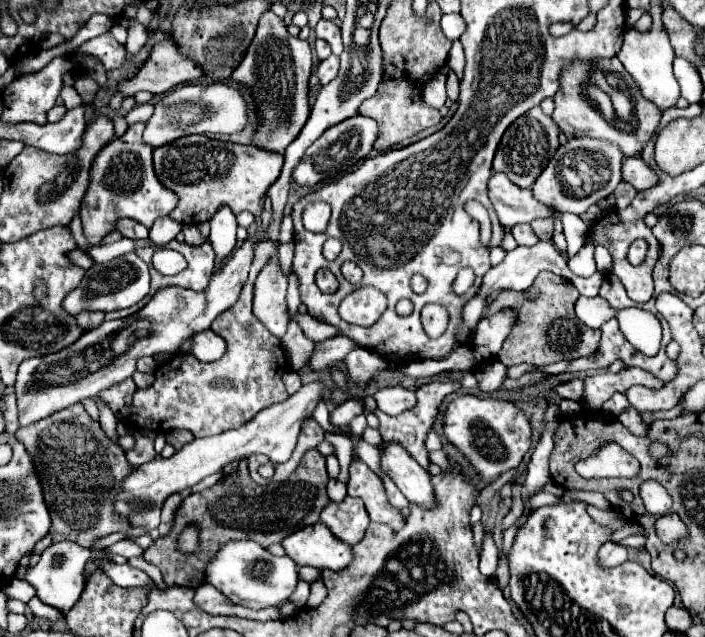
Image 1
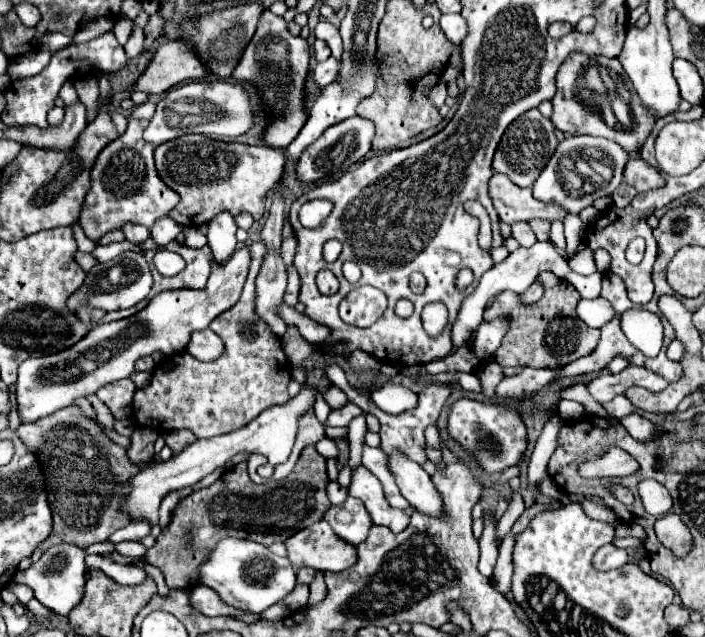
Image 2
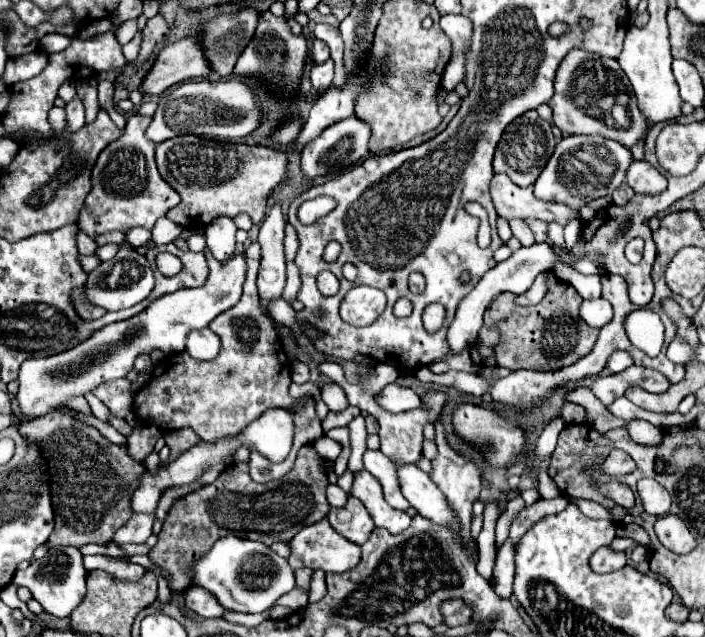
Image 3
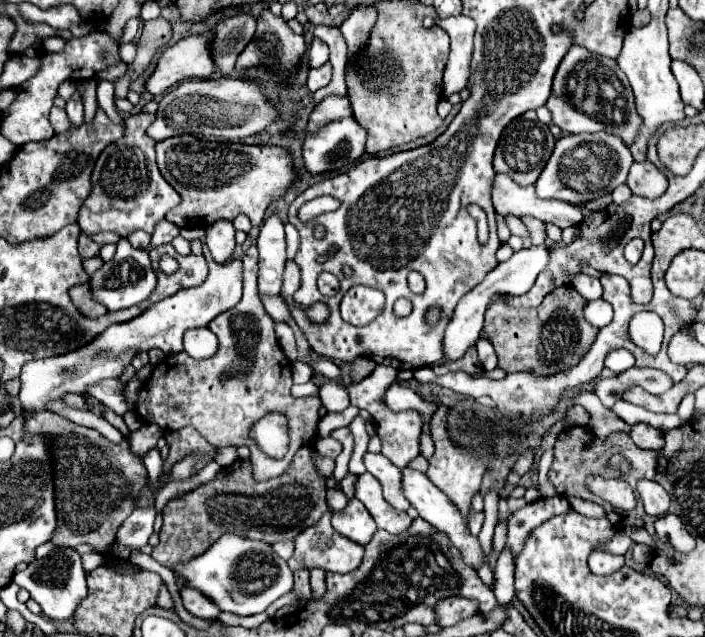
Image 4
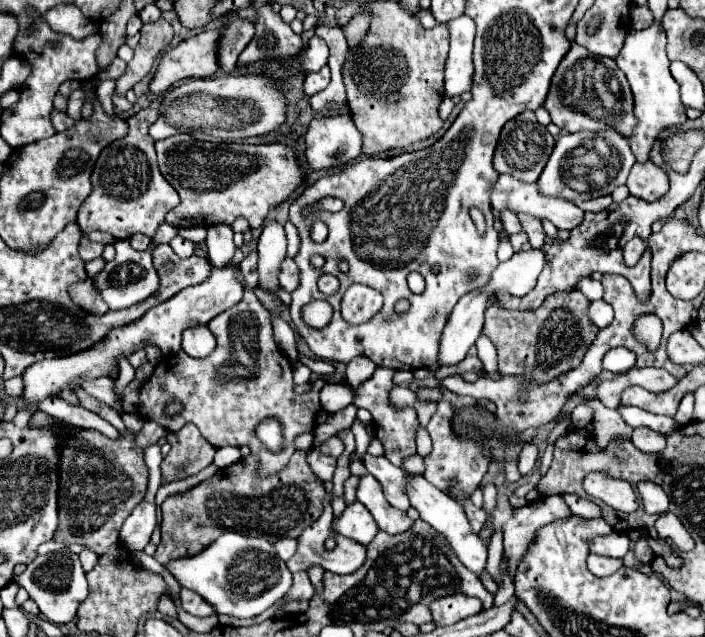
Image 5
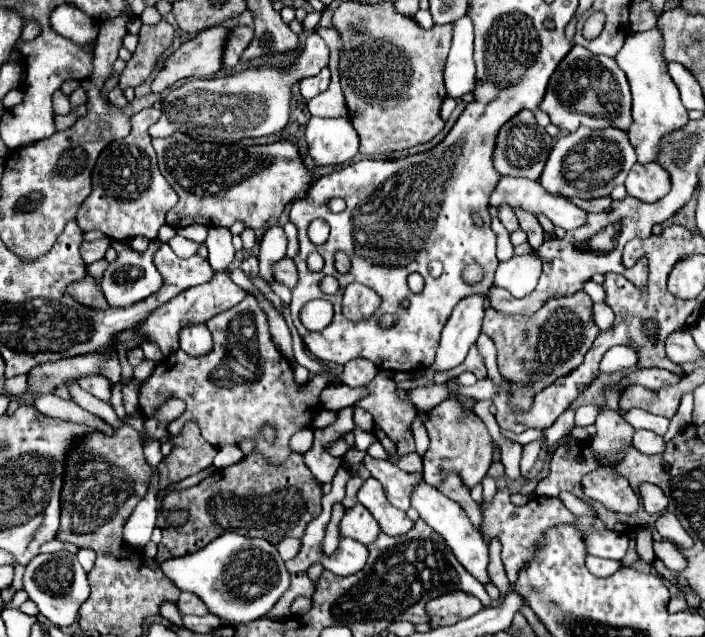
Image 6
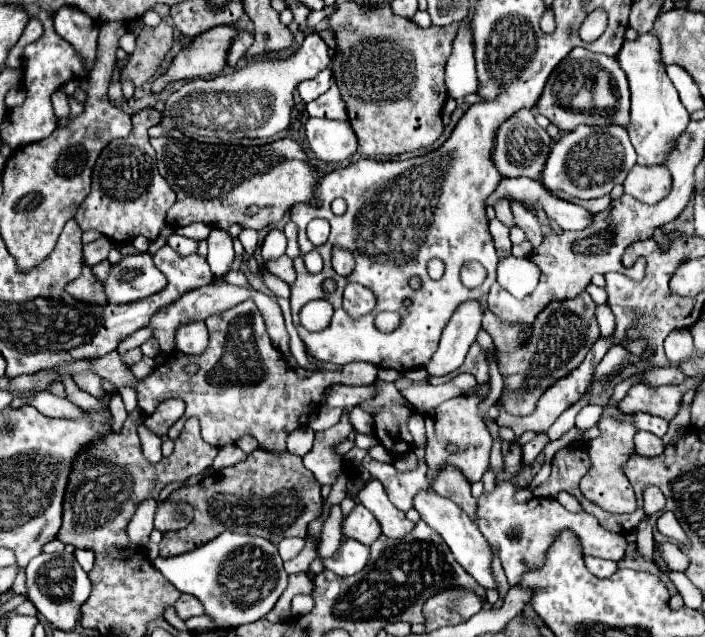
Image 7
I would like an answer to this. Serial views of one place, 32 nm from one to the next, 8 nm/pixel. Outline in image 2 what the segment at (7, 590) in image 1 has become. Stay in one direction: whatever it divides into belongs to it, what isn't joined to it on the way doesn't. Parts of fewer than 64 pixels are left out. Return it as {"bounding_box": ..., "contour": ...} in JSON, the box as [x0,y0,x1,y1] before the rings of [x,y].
{"bounding_box":[9,580,34,604],"contour":[[[12,580],[9,587],[22,604],[28,604],[28,602],[34,598],[32,589],[28,586],[24,586],[24,584],[19,584]]]}

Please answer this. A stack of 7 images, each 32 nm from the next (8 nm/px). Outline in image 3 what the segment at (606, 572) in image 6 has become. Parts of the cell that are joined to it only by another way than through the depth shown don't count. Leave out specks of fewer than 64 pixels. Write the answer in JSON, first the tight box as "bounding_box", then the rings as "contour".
{"bounding_box":[590,546,626,574],"contour":[[[602,546],[598,548],[592,558],[590,558],[590,566],[594,572],[600,572],[600,574],[606,574],[606,572],[612,572],[612,570],[618,570],[626,564],[626,552],[612,552],[612,548],[608,546]]]}

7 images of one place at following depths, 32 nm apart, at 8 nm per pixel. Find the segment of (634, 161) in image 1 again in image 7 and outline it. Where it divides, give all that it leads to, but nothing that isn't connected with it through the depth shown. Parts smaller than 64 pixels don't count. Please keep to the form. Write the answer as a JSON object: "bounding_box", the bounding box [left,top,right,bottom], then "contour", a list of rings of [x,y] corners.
{"bounding_box":[624,164,672,204],"contour":[[[636,164],[632,166],[632,170],[624,180],[624,192],[644,204],[660,202],[670,192],[670,186],[672,186],[672,178],[664,166],[644,168]]]}

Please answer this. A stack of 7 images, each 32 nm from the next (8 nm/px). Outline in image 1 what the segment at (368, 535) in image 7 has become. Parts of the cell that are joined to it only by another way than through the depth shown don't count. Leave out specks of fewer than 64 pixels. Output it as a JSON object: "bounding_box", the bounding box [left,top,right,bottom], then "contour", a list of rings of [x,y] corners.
{"bounding_box":[320,496,370,544],"contour":[[[346,496],[342,502],[330,500],[326,508],[322,508],[320,520],[332,530],[338,540],[346,544],[360,542],[370,524],[364,502],[360,498],[350,496]]]}

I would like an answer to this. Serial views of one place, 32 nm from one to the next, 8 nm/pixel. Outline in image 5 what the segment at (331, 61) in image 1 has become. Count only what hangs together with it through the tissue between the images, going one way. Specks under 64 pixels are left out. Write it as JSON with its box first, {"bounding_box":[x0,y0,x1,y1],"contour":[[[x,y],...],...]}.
{"bounding_box":[304,66,330,96],"contour":[[[324,66],[324,68],[320,68],[320,72],[310,72],[306,76],[306,80],[304,80],[304,92],[308,96],[312,96],[312,94],[324,90],[328,86],[328,82],[330,82],[330,66]]]}

